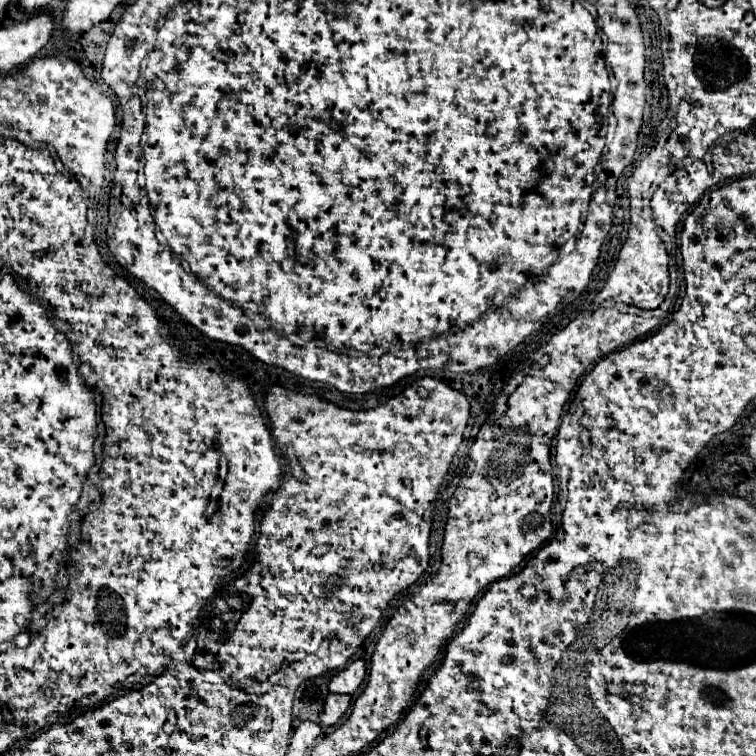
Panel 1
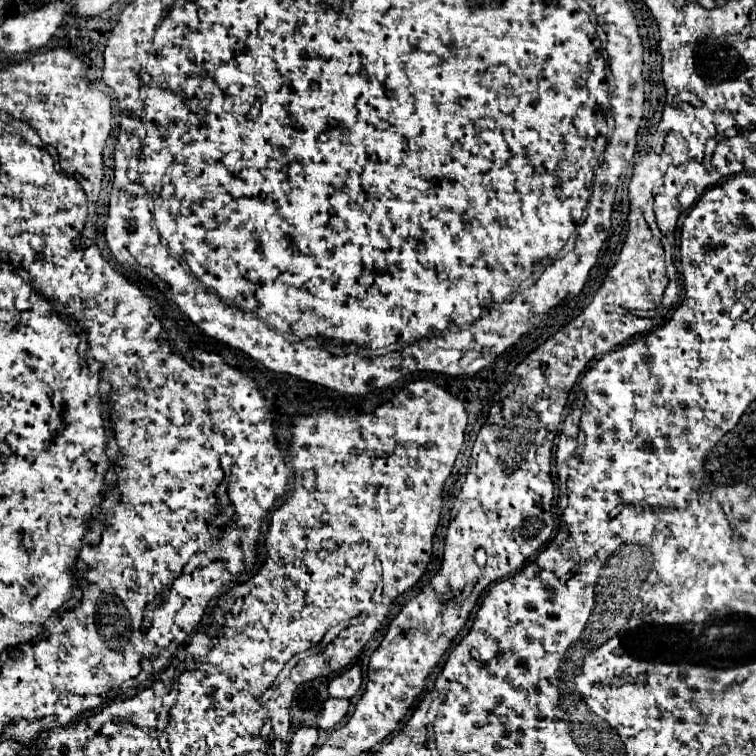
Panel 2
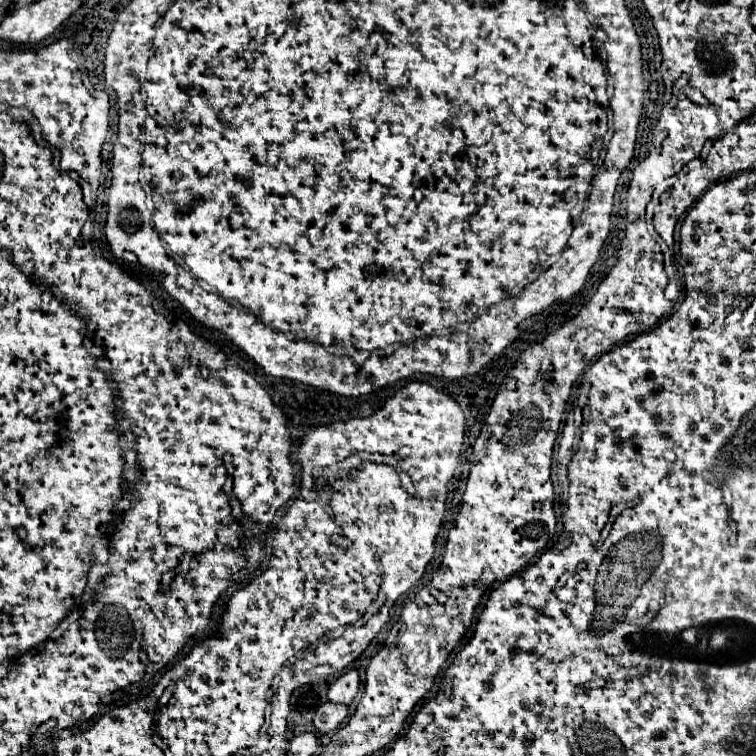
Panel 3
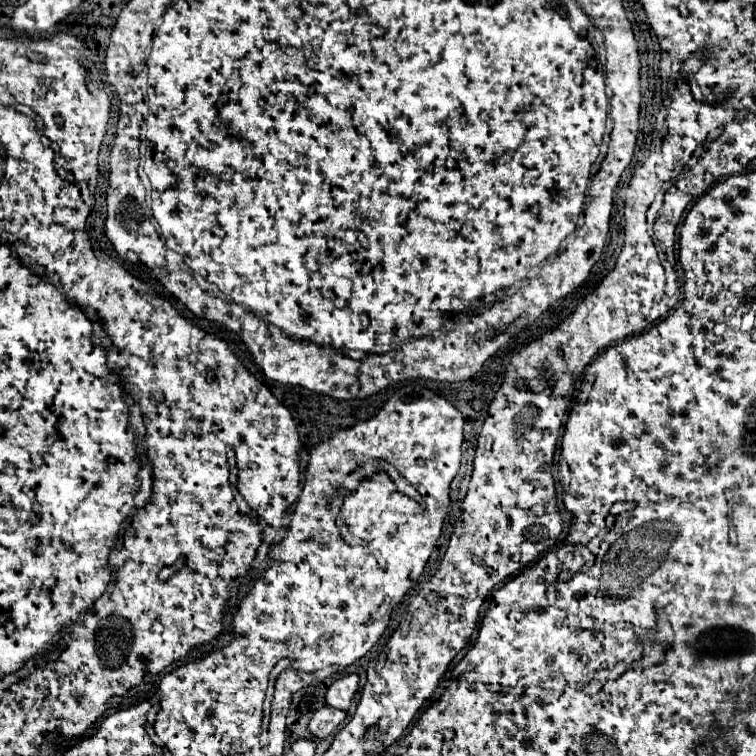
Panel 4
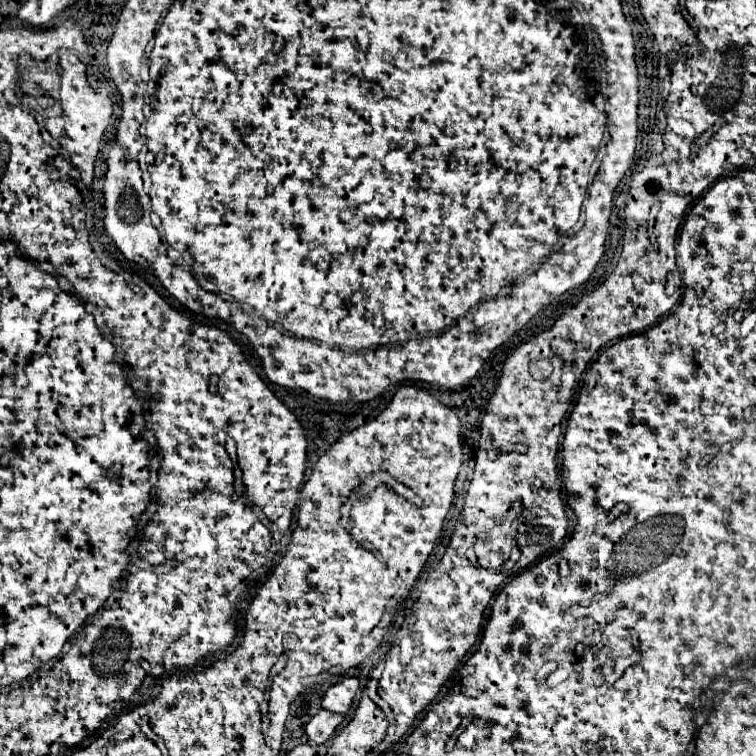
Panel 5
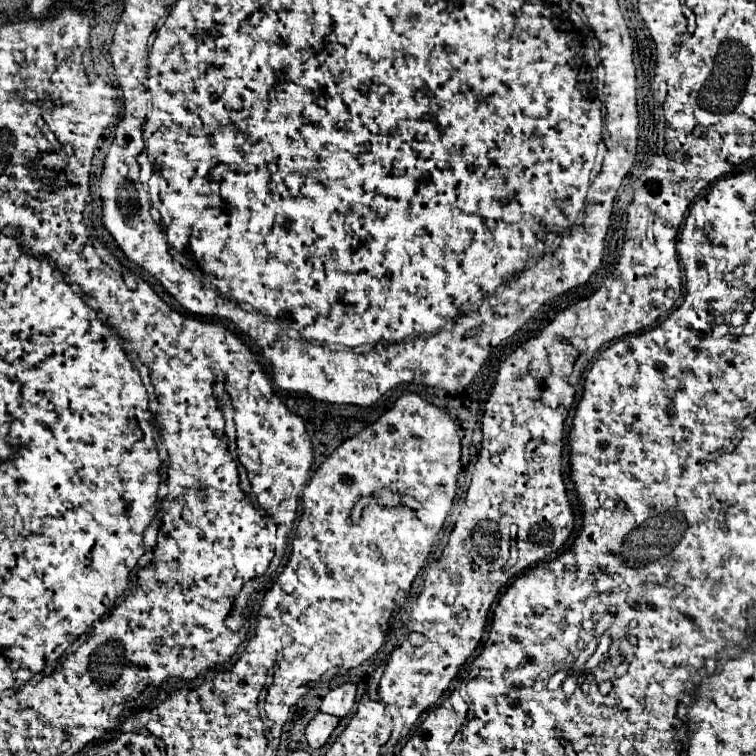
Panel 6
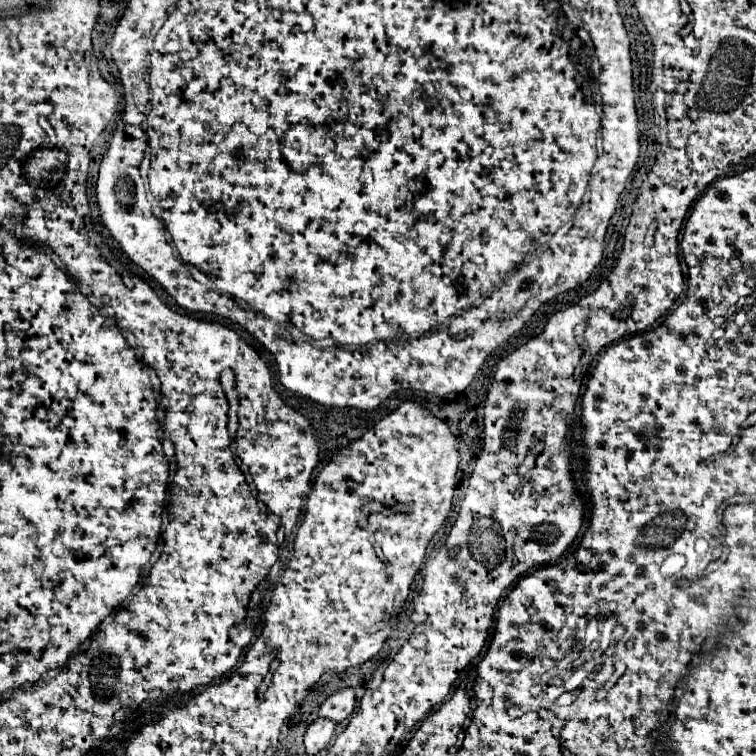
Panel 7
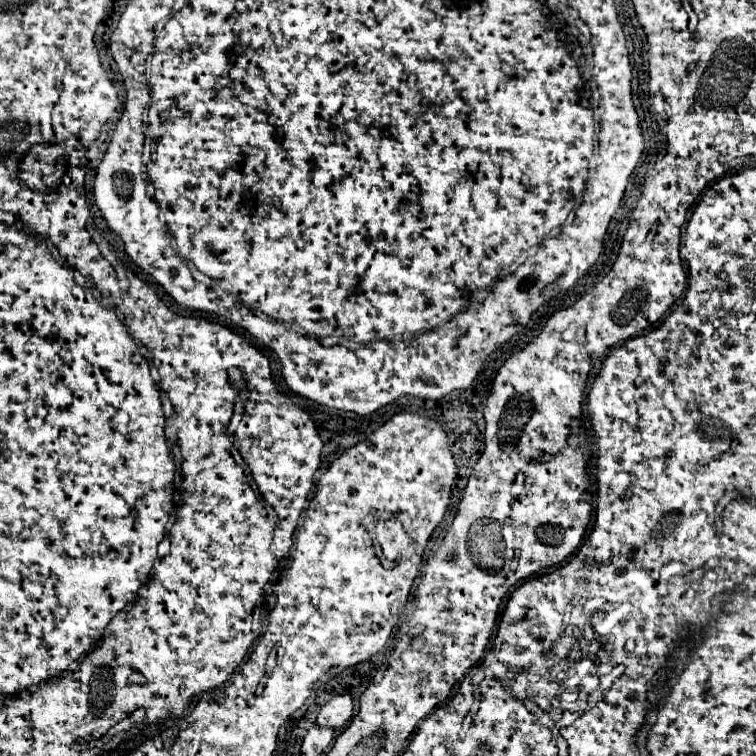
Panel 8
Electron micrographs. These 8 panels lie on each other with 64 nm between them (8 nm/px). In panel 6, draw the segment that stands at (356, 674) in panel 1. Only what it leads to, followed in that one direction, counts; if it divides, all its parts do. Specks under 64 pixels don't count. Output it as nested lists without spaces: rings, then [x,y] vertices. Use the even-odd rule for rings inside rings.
[[[346,682],[346,684],[338,686],[338,688],[332,688],[324,696],[320,712],[344,718],[346,714],[350,714],[352,706],[354,706],[354,694],[356,694],[356,684],[352,684],[352,682]]]

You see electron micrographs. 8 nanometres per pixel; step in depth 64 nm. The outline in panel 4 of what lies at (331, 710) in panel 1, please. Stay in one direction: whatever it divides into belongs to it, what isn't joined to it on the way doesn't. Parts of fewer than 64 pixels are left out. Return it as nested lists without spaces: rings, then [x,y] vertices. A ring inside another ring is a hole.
[[[322,706],[320,710],[314,712],[314,716],[310,720],[310,732],[318,738],[326,738],[344,722],[344,718],[346,718],[344,710]]]

